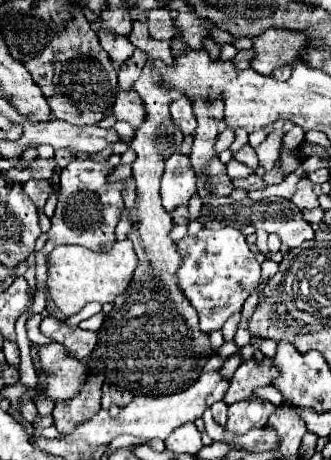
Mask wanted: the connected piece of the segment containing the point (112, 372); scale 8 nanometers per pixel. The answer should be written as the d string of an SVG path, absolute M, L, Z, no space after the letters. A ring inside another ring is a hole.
M135 21L133 23L133 31L129 35L129 41L149 53L149 59L143 67L141 77L135 81L133 91L139 93L139 97L143 99L145 105L145 121L141 123L141 127L135 133L135 139L131 141L131 149L137 153L137 159L133 161L133 177L137 181L137 201L135 201L135 225L129 233L129 239L133 241L135 253L139 257L139 267L135 269L133 281L127 287L127 291L123 295L119 295L113 303L111 313L105 317L101 329L99 329L99 343L93 351L93 355L89 355L87 365L89 365L89 375L91 377L99 377L103 375L105 383L117 387L119 391L129 391L133 395L171 395L177 391L183 391L185 387L189 387L201 373L203 365L207 363L209 355L211 355L211 343L209 337L205 333L199 331L199 321L197 321L197 311L191 307L191 303L183 297L183 293L179 291L177 285L177 277L175 271L181 263L181 257L177 253L175 243L169 239L169 231L173 229L173 221L169 217L169 213L165 211L165 207L161 207L161 195L159 195L159 181L163 175L163 163L169 155L175 153L173 149L173 131L175 131L175 123L169 115L169 103L173 99L179 99L179 91L173 91L171 87L157 87L157 81L153 79L153 63L157 59L161 59L163 63L171 63L173 55L171 55L171 41L153 41L153 37L149 35L147 23ZM93 361L99 363L99 367L93 367Z

